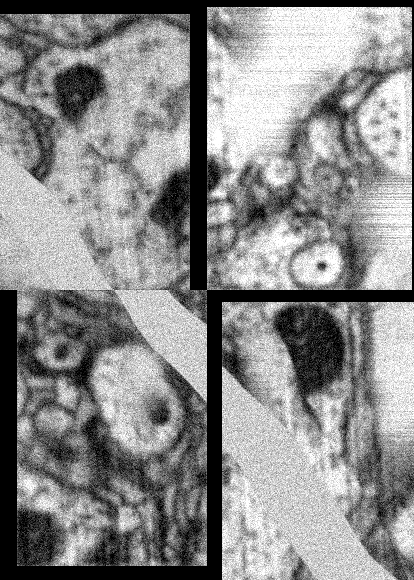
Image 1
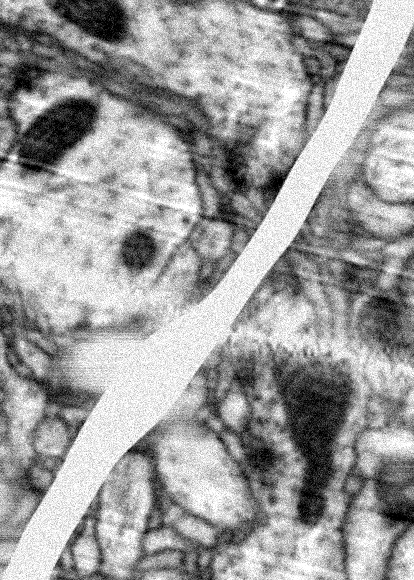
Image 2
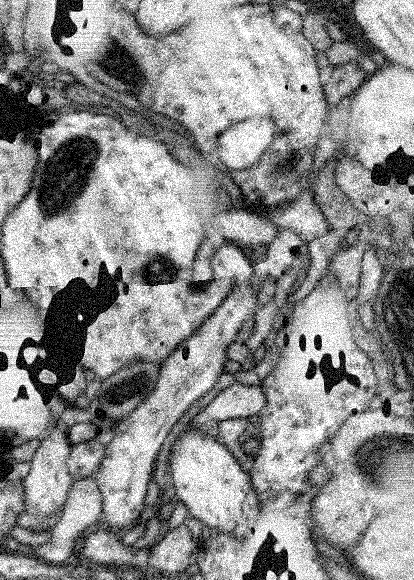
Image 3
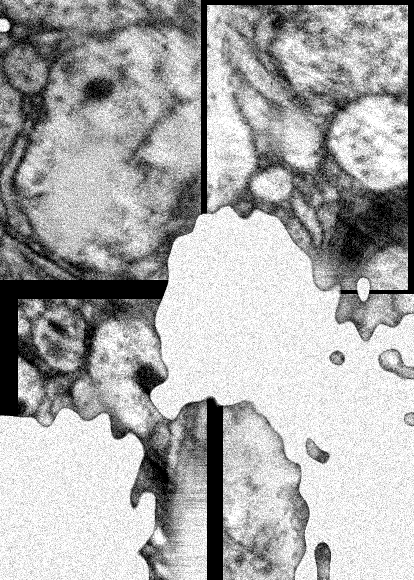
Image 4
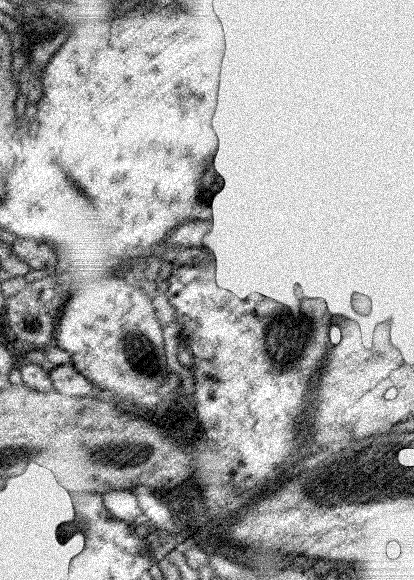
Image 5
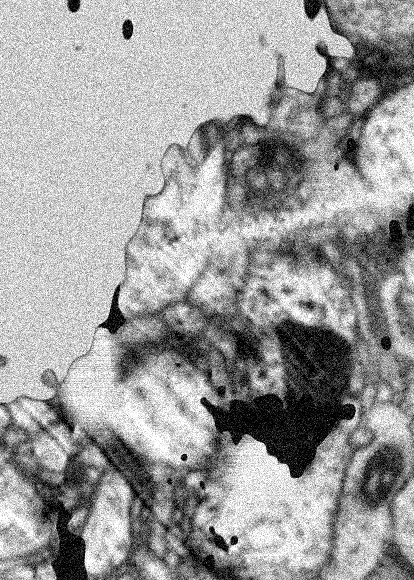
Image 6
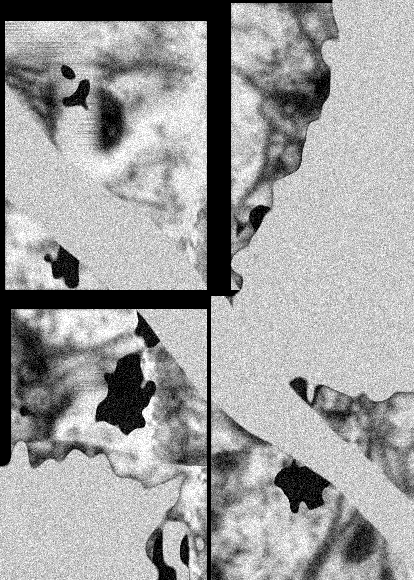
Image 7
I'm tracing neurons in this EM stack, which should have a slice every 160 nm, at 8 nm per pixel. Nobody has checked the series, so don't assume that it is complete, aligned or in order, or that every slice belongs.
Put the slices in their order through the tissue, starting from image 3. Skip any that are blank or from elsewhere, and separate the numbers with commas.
3, 2, 6, 7, 1, 4, 5

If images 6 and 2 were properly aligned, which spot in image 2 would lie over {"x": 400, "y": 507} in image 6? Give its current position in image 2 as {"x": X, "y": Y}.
{"x": 405, "y": 550}

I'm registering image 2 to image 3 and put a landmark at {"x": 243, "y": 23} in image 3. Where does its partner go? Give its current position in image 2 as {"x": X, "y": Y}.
{"x": 246, "y": 29}

